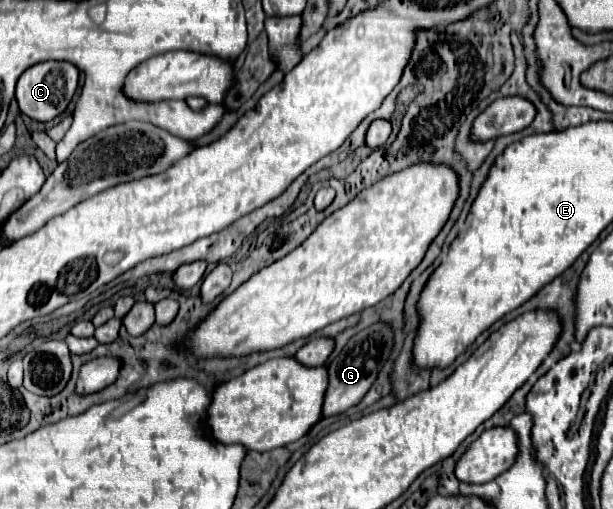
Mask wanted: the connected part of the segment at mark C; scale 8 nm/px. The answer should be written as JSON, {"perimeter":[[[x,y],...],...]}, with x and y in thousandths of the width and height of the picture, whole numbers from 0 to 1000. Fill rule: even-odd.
{"perimeter":[[[69,122],[49,130],[26,165],[26,196],[33,216],[55,236],[85,236],[101,224],[127,169],[127,134],[114,122]]]}

